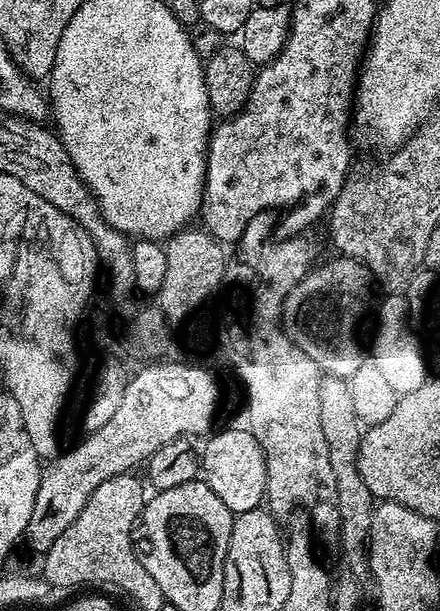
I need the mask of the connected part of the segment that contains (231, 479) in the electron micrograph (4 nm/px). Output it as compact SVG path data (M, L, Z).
M233 428L218 430L207 439L209 442L205 444L204 450L202 446L203 481L208 483L208 486L214 492L214 496L218 496L218 500L222 500L222 504L226 504L226 508L232 510L233 515L255 510L265 501L268 493L268 469L264 459L264 450L260 446L260 442L248 432L236 431Z

